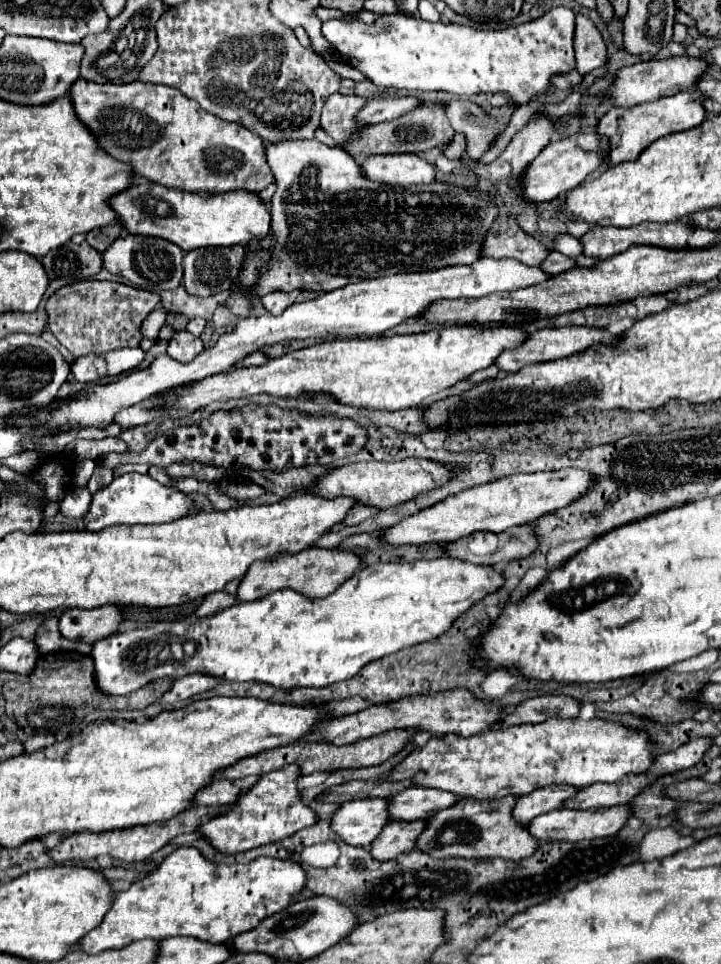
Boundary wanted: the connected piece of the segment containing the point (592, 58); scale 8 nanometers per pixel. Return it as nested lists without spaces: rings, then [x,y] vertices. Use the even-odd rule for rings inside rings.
[[[582,13],[576,15],[576,71],[580,75],[592,73],[598,67],[606,65],[606,45],[602,41],[596,25]]]

